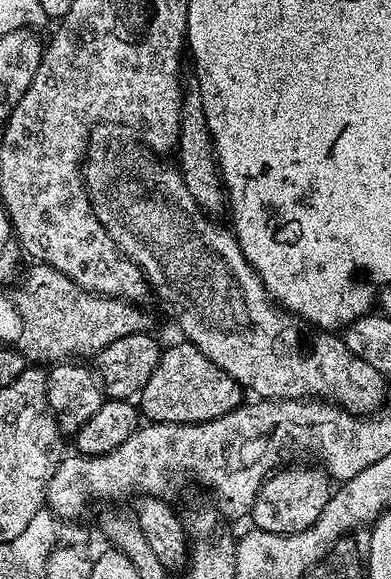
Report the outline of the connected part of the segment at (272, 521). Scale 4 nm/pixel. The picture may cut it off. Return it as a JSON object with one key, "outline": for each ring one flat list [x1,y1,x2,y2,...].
{"outline":[[296,464,270,473,259,485,248,514,249,520,254,520,251,521,253,528,263,529,269,533,299,533,312,527,316,519,320,519,320,511,326,509,326,503,330,500,331,474,322,467,313,469,310,465]]}

